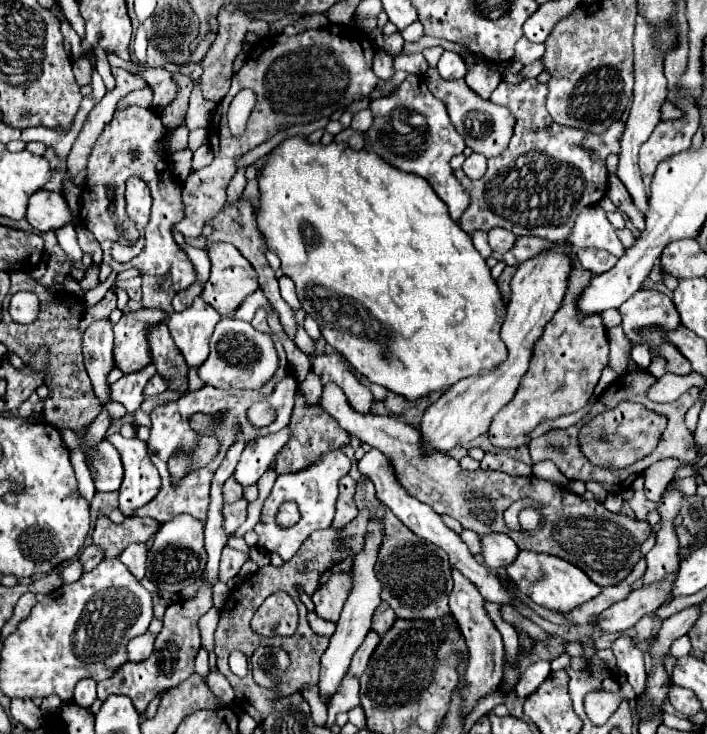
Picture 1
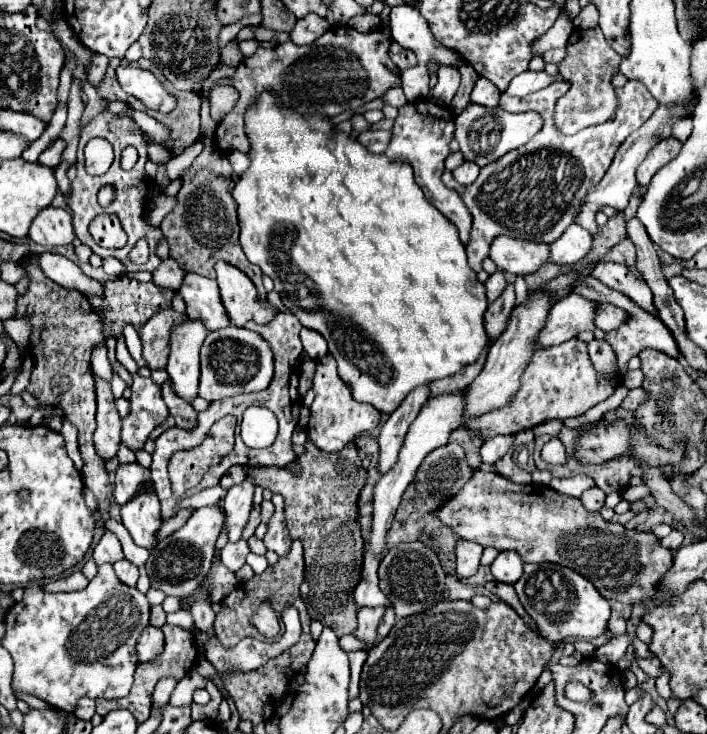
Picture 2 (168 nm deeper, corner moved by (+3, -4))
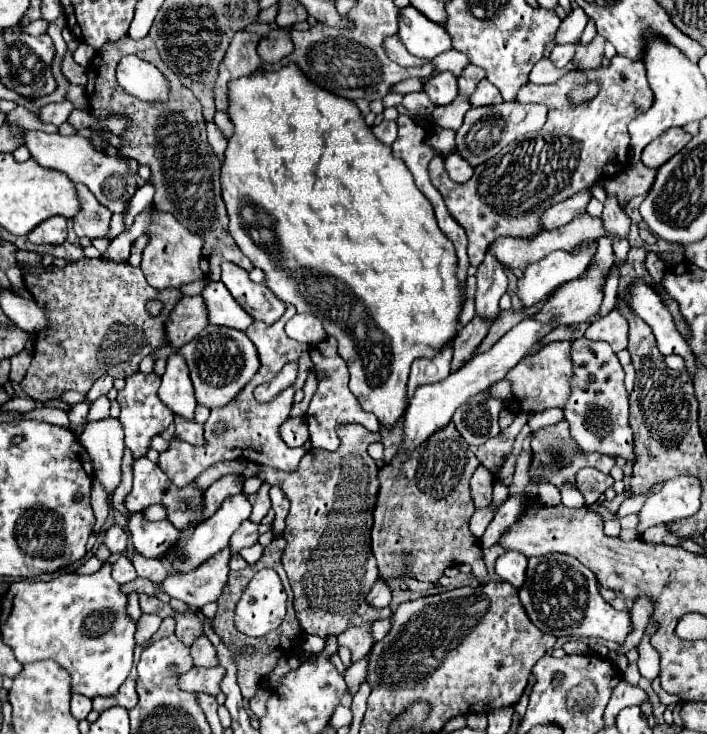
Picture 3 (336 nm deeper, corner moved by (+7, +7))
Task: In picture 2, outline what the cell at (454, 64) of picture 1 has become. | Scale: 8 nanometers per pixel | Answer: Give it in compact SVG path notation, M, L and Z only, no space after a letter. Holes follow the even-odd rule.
M439 68L439 80L435 84L435 88L431 88L429 96L435 104L441 106L449 106L451 98L455 96L457 88L459 88L459 70L457 68Z

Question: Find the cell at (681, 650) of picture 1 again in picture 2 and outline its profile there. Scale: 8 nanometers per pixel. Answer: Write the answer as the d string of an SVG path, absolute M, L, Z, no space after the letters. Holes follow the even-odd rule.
M663 670L663 674L657 678L657 690L659 694L669 700L671 698L671 688L669 688L669 670Z

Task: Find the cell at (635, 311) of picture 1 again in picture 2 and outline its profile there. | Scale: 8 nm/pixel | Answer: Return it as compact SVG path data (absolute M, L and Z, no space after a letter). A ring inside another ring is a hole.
M601 304L599 314L595 318L595 326L603 332L611 332L611 330L617 330L621 324L625 324L625 320L629 320L629 312L625 312L623 308Z

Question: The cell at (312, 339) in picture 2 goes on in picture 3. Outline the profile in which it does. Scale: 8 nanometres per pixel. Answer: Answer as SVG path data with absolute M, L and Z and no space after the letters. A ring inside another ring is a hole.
M297 313L295 317L291 317L285 325L285 333L287 333L287 337L301 341L301 343L307 343L311 347L327 337L319 319L313 317L311 313Z

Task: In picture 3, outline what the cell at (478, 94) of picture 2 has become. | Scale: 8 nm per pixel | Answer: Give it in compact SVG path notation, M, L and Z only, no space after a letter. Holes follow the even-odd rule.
M483 79L477 85L477 91L471 95L471 105L483 107L483 105L497 105L497 103L503 103L501 93L497 93L497 87L493 87L487 79Z

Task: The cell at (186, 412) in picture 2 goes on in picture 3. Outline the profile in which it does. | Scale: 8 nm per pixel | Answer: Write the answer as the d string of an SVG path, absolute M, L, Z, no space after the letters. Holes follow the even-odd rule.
M175 417L175 427L177 427L177 437L191 445L205 445L203 437L203 425L197 421L185 421L183 417Z

